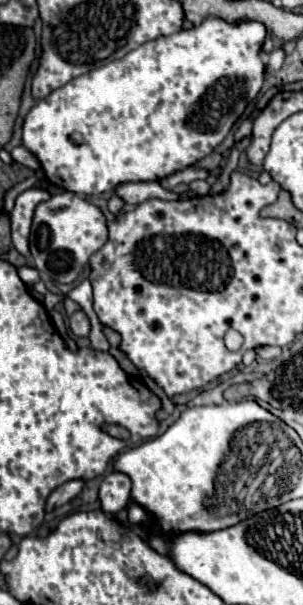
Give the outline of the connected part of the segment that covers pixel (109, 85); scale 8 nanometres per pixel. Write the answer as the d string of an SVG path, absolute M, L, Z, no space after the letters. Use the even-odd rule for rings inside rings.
M207 17L199 27L193 27L189 31L183 29L175 35L147 41L141 47L137 47L135 51L127 53L123 59L111 61L99 69L93 69L91 73L79 75L79 77L71 79L67 85L55 89L47 99L37 101L35 107L23 119L23 135L21 135L23 147L27 151L35 153L35 157L41 163L41 169L45 171L45 179L49 185L55 185L65 191L73 191L77 195L95 195L95 193L113 191L117 185L127 183L127 181L161 181L161 179L169 177L171 173L181 171L185 167L191 167L199 159L207 157L227 137L233 123L243 115L247 103L257 97L257 93L263 85L263 79L265 79L265 67L261 63L263 39L265 39L265 27L257 21L239 21L239 23L231 25L223 19Z

